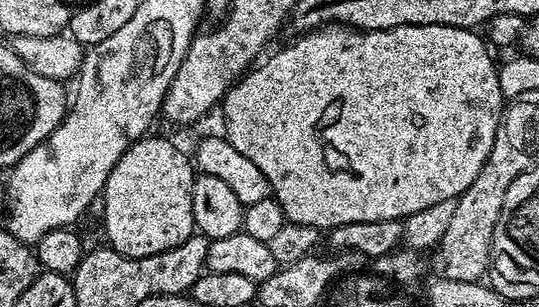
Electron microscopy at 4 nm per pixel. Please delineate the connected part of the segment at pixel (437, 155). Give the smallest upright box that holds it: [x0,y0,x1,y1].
[221,26,505,230]

